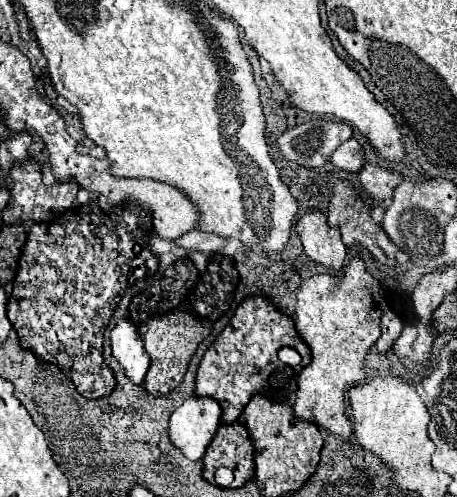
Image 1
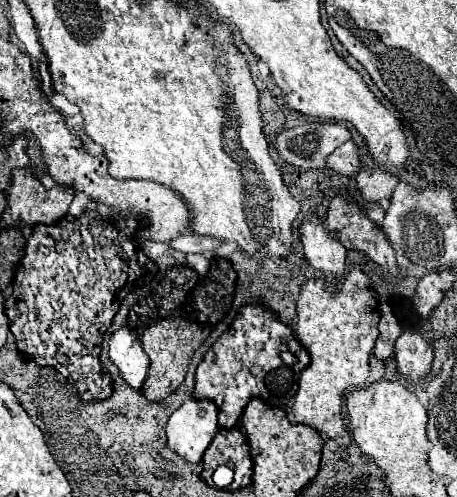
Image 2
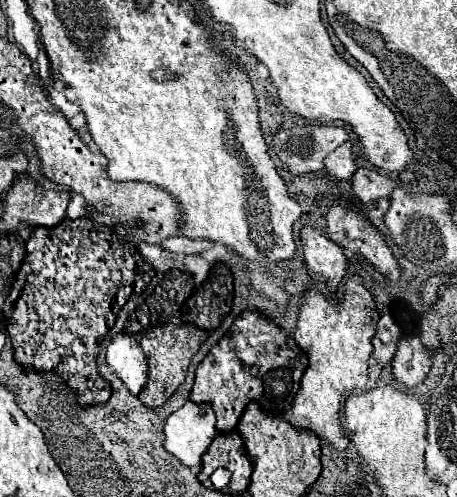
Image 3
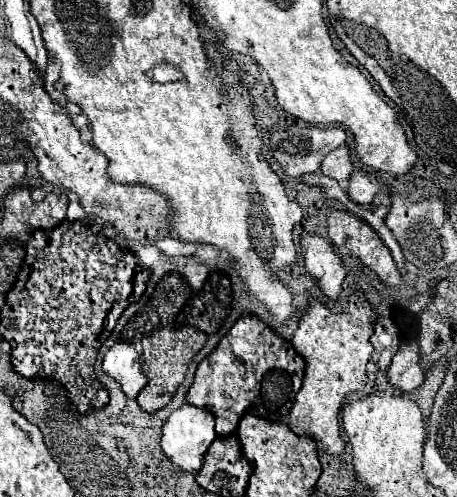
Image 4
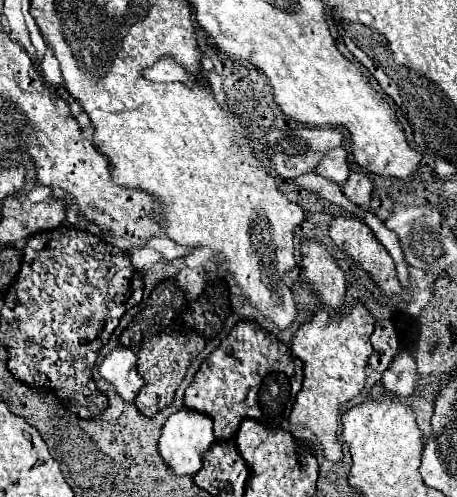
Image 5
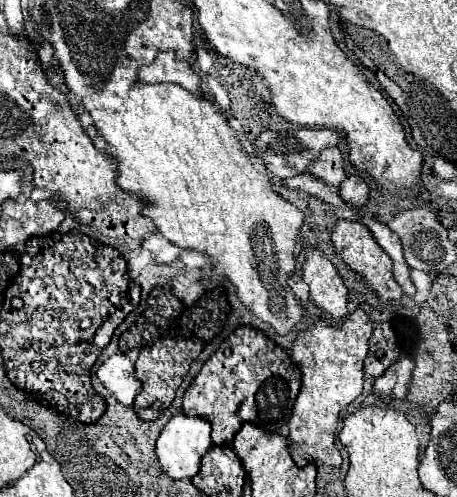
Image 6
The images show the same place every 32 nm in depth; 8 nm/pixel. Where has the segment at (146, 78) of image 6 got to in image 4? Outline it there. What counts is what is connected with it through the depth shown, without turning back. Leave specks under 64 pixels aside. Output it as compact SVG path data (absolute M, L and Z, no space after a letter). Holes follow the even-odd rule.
M168 62L158 64L156 68L148 70L146 76L148 76L150 80L154 80L154 82L174 82L174 80L182 80L182 78L184 78L184 74L180 72L180 68L172 66L172 64L168 64Z

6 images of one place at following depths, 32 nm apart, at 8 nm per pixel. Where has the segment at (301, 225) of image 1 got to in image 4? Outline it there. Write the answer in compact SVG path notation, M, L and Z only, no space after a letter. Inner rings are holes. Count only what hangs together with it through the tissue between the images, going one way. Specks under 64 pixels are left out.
M302 232L302 254L306 272L316 280L324 296L328 300L338 300L342 292L342 282L346 278L342 258L334 252L328 242L318 238L316 234L306 232Z

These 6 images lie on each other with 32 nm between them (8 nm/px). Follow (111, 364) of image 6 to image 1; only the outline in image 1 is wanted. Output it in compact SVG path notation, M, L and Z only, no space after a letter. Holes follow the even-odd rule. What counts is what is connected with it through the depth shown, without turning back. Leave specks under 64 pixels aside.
M126 318L120 320L118 326L112 330L110 348L112 348L112 356L124 368L124 374L128 376L128 380L132 380L132 384L136 386L142 384L150 366L150 358L144 352L140 334L130 320Z

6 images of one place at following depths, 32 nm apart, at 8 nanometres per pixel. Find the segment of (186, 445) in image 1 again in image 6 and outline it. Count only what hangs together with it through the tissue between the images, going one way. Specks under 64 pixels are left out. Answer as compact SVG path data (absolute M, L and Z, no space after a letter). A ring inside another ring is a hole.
M180 412L172 416L172 420L160 432L156 440L156 458L164 474L168 474L172 480L182 480L182 478L192 478L194 474L198 474L200 460L208 452L208 448L212 448L210 424L204 418L188 418Z

